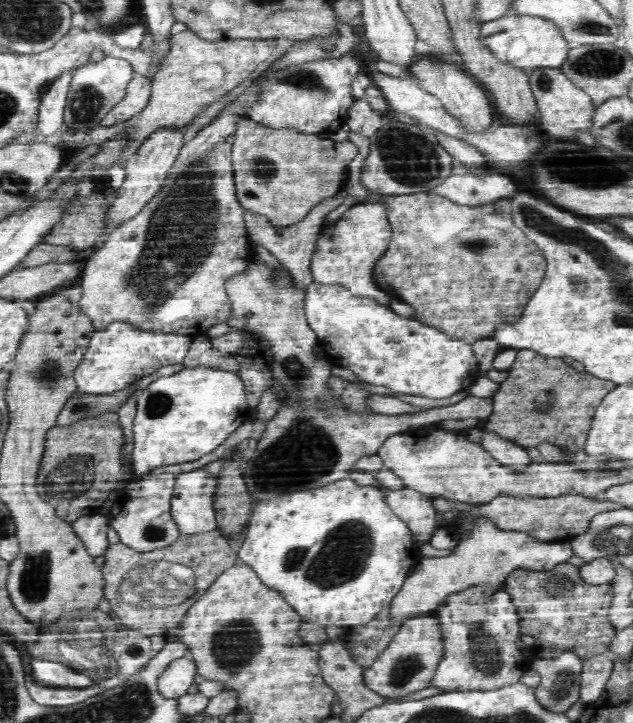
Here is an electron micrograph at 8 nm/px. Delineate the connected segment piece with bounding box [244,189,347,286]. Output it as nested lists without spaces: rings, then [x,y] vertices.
[[[343,189],[333,198],[324,200],[321,204],[318,204],[301,223],[284,228],[275,228],[266,216],[253,214],[245,210],[244,219],[246,220],[246,229],[248,229],[249,238],[255,242],[255,244],[262,245],[268,249],[268,251],[278,259],[278,262],[292,273],[293,280],[296,281],[298,286],[309,285],[312,283],[311,265],[313,255],[317,252],[316,242],[318,242],[318,238],[320,238],[323,232],[324,224],[326,224],[326,216],[338,208],[338,206],[341,206],[346,196],[347,193]]]

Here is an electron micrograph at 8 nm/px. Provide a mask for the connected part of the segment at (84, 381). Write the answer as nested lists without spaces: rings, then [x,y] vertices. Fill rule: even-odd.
[[[113,323],[105,331],[96,331],[90,340],[84,358],[73,374],[77,381],[76,394],[112,394],[156,373],[160,367],[182,363],[191,342],[191,338],[177,333],[143,332],[125,323]]]

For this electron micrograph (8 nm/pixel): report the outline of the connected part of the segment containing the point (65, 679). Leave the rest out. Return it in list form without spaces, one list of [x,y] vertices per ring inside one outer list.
[[[34,658],[30,662],[32,666],[32,676],[36,678],[36,682],[46,684],[46,686],[70,686],[70,688],[84,688],[84,686],[94,686],[96,682],[92,678],[88,678],[82,672],[76,672],[72,668],[68,668],[66,664],[58,664],[58,662],[50,662],[50,660],[40,660]]]

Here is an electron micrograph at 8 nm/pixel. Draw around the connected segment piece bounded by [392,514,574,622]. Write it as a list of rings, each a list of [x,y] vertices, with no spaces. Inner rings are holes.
[[[462,514],[458,530],[464,538],[449,556],[442,558],[421,558],[409,573],[392,600],[392,619],[406,622],[420,614],[433,612],[450,595],[465,591],[470,587],[503,586],[512,571],[524,568],[532,571],[545,571],[557,564],[570,560],[574,555],[568,542],[536,540],[524,532],[502,531],[485,518],[473,520],[469,514]]]

